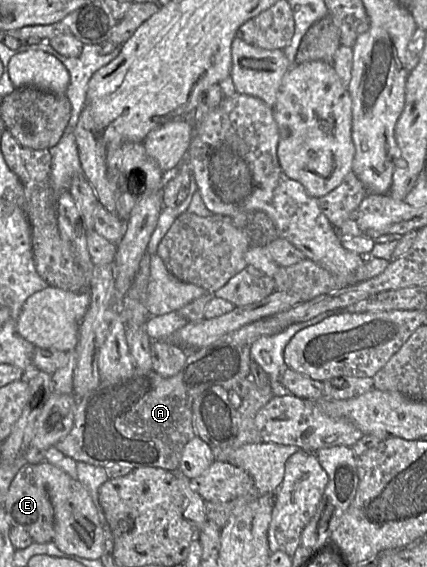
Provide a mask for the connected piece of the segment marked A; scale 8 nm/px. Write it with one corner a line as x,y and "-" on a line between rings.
271,316
255,321
231,332
207,347
187,352
182,369
174,376
164,378
154,370
136,368
130,376
101,380
99,385
86,393
78,402
71,431
53,447
77,462
106,467
119,464
131,469
155,467
176,472
182,450
195,434
192,405
194,399
206,389
219,385
232,391
234,385
244,378
251,378
250,349
262,336
277,334
289,325

